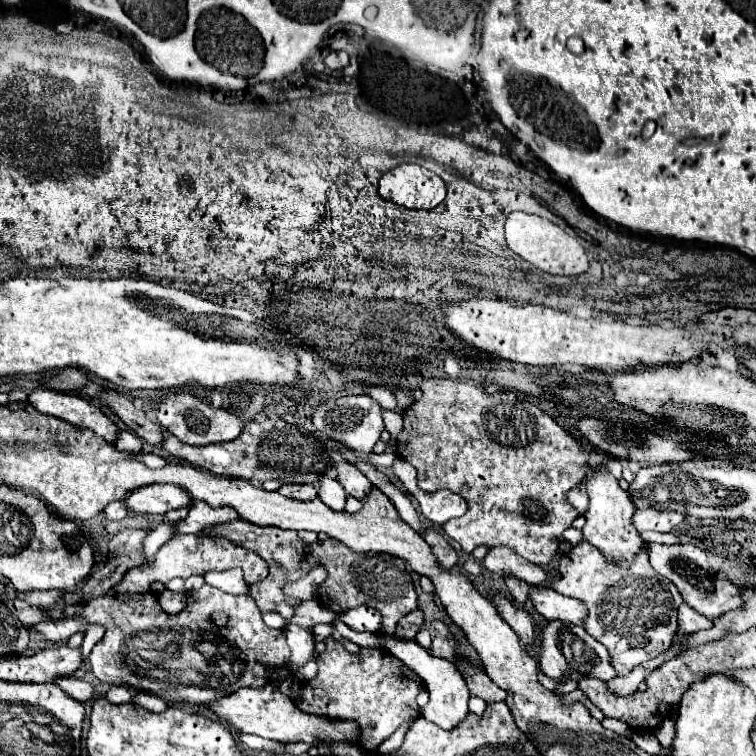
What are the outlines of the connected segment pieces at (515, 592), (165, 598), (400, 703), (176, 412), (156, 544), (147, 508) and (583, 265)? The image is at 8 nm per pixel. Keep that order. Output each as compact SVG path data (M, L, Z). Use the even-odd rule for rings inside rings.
M505 575L504 579L507 587L509 587L511 599L516 605L522 606L527 600L530 585L523 580L509 575Z
M164 588L158 594L158 602L168 614L176 614L186 606L186 592L172 592L172 590Z
M334 638L324 642L326 650L316 658L318 676L302 684L298 698L294 700L302 712L358 720L364 728L364 748L378 748L404 720L414 720L418 716L420 708L416 696L424 684L420 684L420 678L416 678L416 674L400 664L390 652L362 648L360 654L350 654Z
M192 392L166 396L162 402L158 402L154 406L154 412L156 412L156 418L158 418L162 428L170 430L176 438L180 438L182 442L192 444L192 446L204 446L204 444L214 444L214 442L230 442L230 440L240 436L242 426L244 426L244 422L238 416L234 416L222 408L212 408L208 402L200 400Z
M156 526L156 528L150 528L146 538L144 538L144 548L142 548L142 554L144 554L144 562L142 566L150 566L154 562L154 556L158 552L158 548L168 542L172 538L172 526Z
M148 484L128 494L126 504L136 514L166 514L168 510L192 504L186 488L176 484Z
M512 212L506 218L504 230L506 230L508 248L548 274L578 276L588 270L588 256L586 256L584 248L580 246L580 242L576 238L568 236L560 226L552 224L550 220L544 220L540 216L526 214L526 212Z

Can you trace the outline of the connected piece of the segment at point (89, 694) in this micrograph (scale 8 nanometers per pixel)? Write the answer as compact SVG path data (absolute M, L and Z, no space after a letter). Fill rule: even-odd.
M70 674L70 676L58 676L58 678L56 678L56 684L58 684L68 696L72 696L72 698L78 700L78 702L86 702L86 700L94 698L94 688L92 688L92 684L88 684L88 682L84 682L84 680L76 678L74 674Z

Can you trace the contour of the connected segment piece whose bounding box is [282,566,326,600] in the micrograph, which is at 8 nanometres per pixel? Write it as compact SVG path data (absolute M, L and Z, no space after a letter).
M322 566L313 568L309 574L302 576L296 582L284 584L282 592L286 598L296 598L296 600L316 600L318 598L318 588L326 579L326 570Z

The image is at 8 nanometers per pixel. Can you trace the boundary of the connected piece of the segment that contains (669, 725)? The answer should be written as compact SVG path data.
M675 716L666 718L655 731L655 736L658 738L661 745L669 749L672 746L672 740L675 736Z

